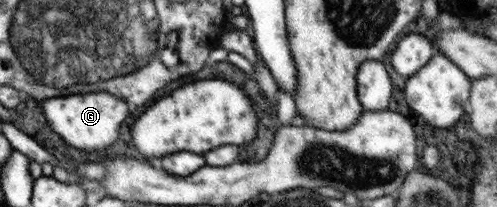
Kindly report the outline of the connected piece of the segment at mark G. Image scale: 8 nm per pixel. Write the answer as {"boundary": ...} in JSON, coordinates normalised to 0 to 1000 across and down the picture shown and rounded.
{"boundary":[[[219,449],[99,473],[82,498],[82,522],[111,643],[117,643],[143,710],[191,739],[191,758],[239,662],[239,604],[260,556],[260,502]]]}

